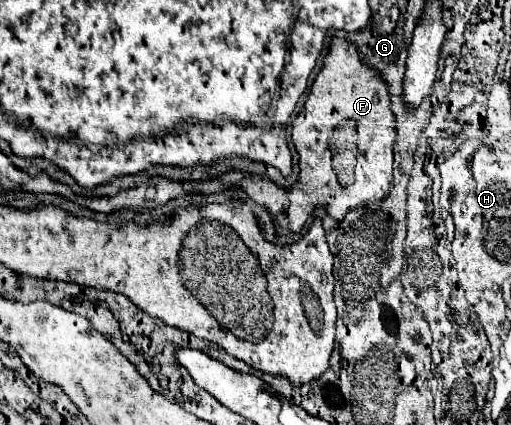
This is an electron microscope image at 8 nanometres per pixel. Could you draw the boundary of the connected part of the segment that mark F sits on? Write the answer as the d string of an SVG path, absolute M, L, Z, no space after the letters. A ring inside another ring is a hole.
M332 37L324 67L314 79L308 101L292 125L292 143L296 143L300 155L300 177L290 189L278 187L276 183L268 185L260 175L246 175L240 169L230 169L220 177L198 181L156 177L156 203L162 205L184 193L216 193L228 185L242 185L256 203L272 213L280 235L288 231L296 233L316 205L324 205L330 217L344 219L348 209L384 199L392 181L394 139L396 117L390 107L390 87L386 79L362 59L360 49L350 39ZM180 189L184 193L180 193Z

